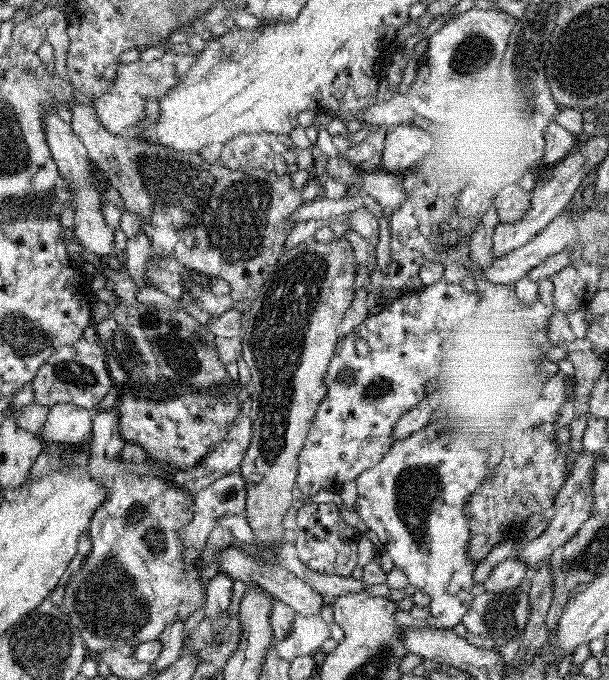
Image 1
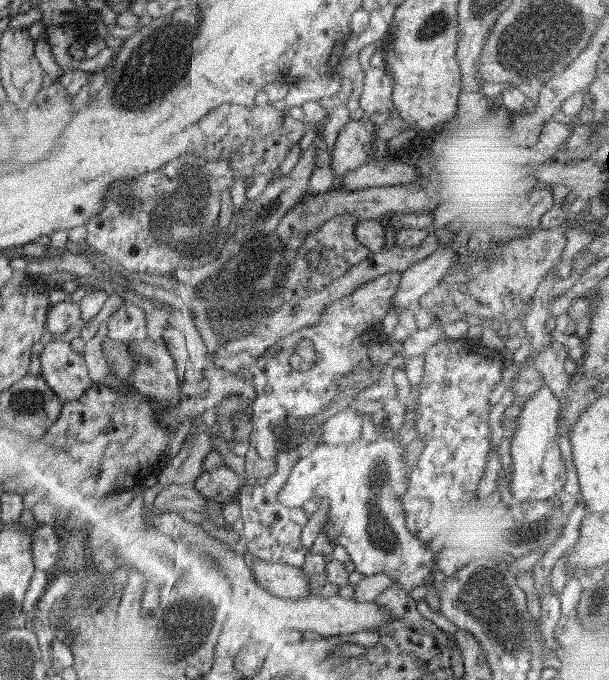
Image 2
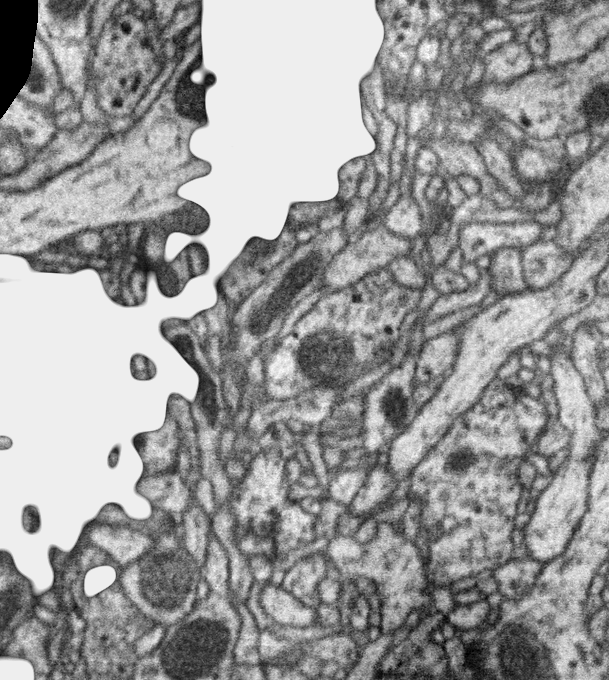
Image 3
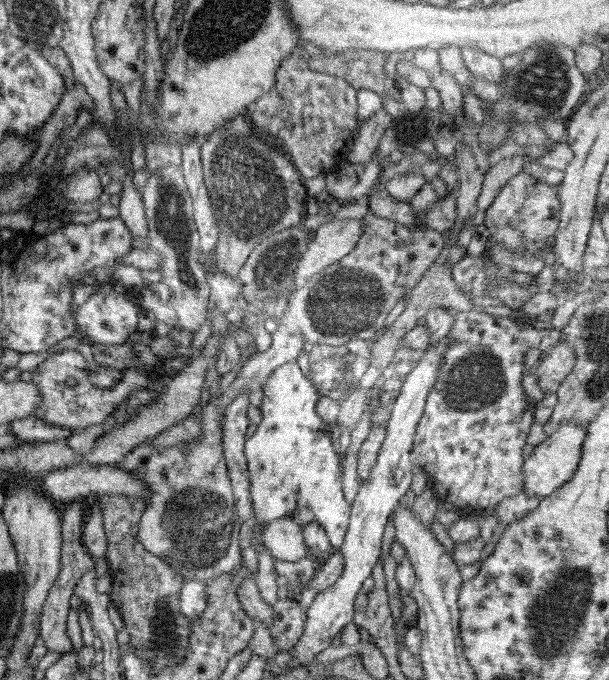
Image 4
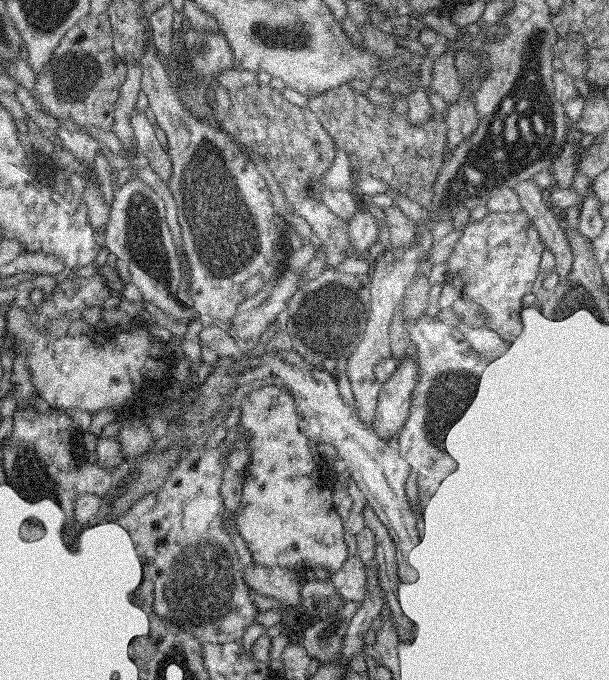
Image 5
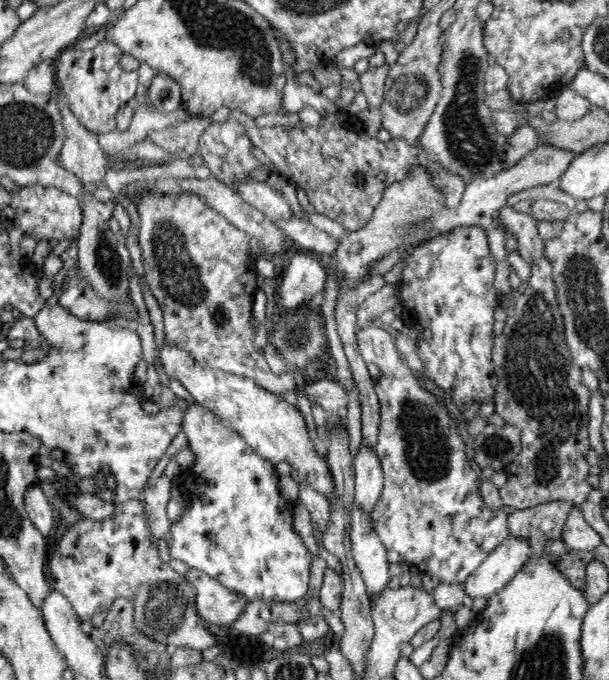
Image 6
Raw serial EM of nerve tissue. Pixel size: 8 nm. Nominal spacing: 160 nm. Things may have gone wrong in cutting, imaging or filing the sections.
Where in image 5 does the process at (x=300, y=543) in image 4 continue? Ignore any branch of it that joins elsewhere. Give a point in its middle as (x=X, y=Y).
(x=286, y=585)

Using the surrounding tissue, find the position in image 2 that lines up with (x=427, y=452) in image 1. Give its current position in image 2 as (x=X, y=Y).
(x=379, y=432)

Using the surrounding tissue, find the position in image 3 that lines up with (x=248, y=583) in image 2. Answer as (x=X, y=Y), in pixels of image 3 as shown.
(x=275, y=615)

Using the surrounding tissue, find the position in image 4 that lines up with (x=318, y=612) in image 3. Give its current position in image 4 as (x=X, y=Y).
(x=337, y=552)

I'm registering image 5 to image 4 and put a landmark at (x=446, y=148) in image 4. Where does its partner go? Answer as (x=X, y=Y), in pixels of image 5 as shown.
(x=421, y=180)

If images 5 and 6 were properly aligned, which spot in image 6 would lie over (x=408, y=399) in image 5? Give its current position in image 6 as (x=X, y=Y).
(x=378, y=425)

